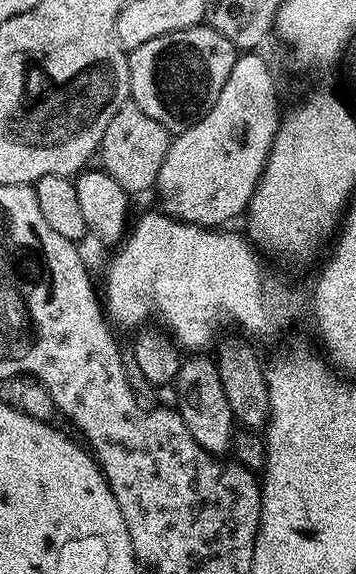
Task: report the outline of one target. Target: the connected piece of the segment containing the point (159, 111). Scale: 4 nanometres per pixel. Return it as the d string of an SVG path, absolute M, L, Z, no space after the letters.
M201 22L186 30L174 30L128 52L128 69L130 70L130 100L137 104L150 118L154 118L170 134L179 134L194 126L218 102L230 70L234 70L238 49L226 38L214 30L211 24Z

